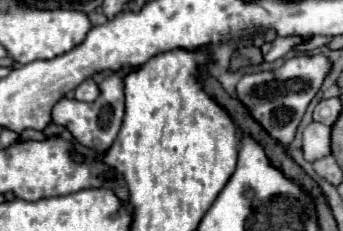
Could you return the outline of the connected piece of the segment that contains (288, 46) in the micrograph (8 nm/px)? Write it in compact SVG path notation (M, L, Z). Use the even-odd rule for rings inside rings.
M278 36L276 40L272 42L266 42L262 46L262 54L264 54L264 60L266 62L274 62L278 58L284 58L288 52L292 52L298 44L310 40L310 36Z

